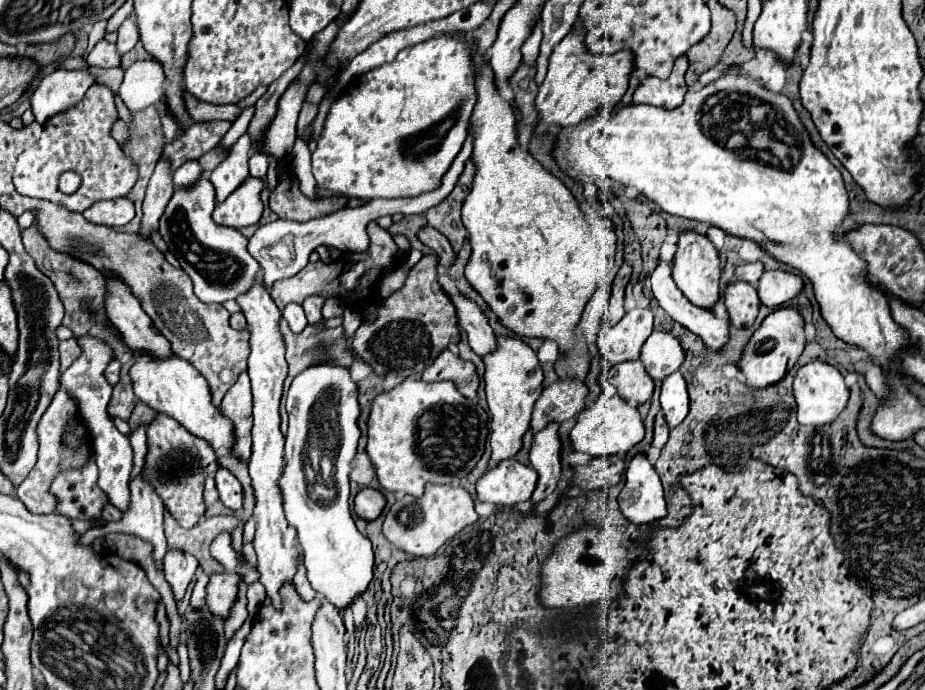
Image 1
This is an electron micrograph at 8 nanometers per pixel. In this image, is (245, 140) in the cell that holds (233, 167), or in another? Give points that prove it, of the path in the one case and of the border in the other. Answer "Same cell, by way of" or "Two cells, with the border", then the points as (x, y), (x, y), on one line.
Same cell, by way of (243, 155)

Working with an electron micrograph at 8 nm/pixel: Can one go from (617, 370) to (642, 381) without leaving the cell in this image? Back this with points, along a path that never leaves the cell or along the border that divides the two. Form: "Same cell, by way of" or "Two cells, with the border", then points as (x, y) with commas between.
Same cell, by way of (630, 374)

